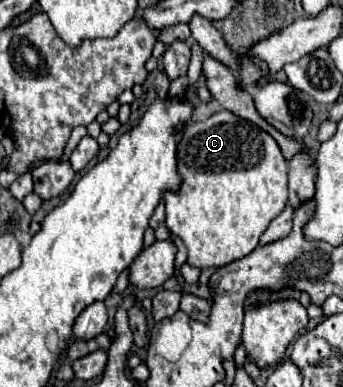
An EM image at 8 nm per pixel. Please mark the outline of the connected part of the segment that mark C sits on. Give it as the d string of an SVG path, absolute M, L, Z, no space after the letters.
M218 111L206 121L186 125L176 159L182 181L176 193L164 193L166 227L184 241L188 263L218 269L252 253L264 229L288 203L288 167L278 143L232 111Z

